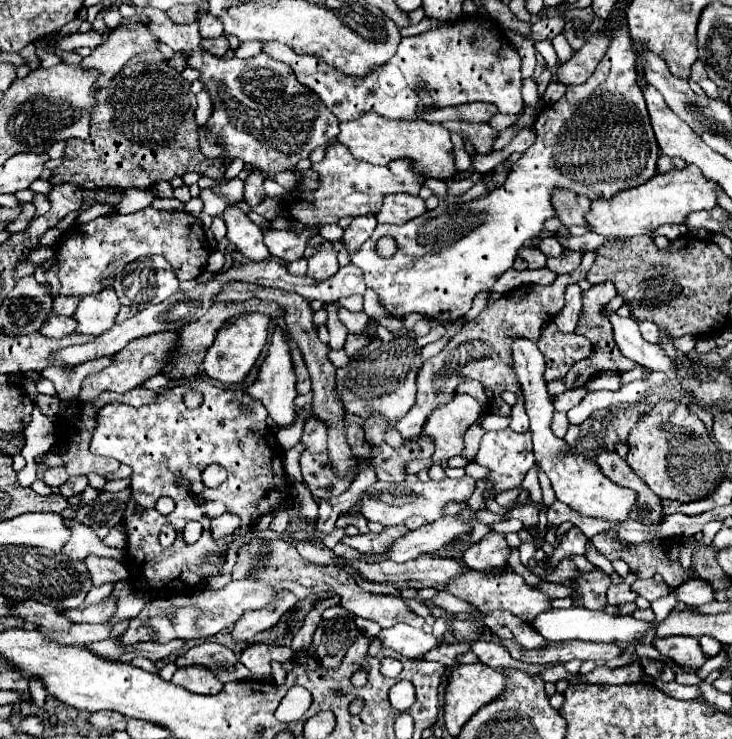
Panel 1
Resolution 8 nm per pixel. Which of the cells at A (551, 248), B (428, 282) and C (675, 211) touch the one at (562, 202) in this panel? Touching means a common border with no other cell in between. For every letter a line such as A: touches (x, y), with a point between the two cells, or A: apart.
A: apart
B: touches (566, 191)
C: touches (586, 218)

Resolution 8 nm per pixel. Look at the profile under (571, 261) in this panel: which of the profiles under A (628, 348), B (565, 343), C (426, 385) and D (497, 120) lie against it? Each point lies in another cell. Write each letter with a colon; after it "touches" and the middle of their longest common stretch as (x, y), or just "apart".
A: apart
B: apart
C: touches (574, 269)
D: apart

